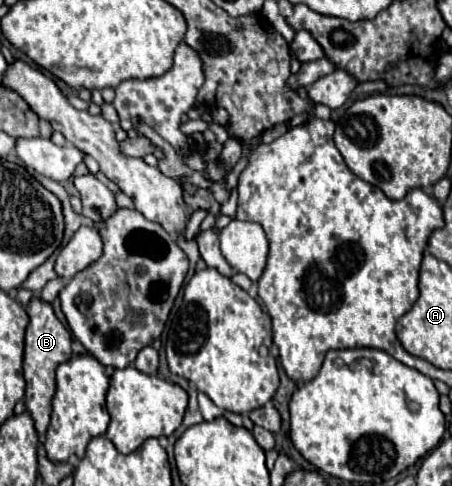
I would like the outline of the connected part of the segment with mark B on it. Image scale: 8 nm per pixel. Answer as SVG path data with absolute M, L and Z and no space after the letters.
M33 298L27 306L29 326L25 332L25 358L23 358L23 376L27 382L25 388L25 408L35 422L35 430L39 436L47 432L49 414L51 414L51 398L55 394L55 368L71 358L71 334L55 316L51 304Z

